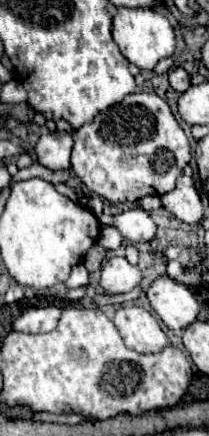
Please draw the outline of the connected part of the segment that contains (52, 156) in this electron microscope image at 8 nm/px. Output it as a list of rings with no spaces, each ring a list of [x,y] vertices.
[[[52,131],[40,137],[36,145],[38,163],[48,169],[70,169],[70,151],[74,145],[76,131]]]

